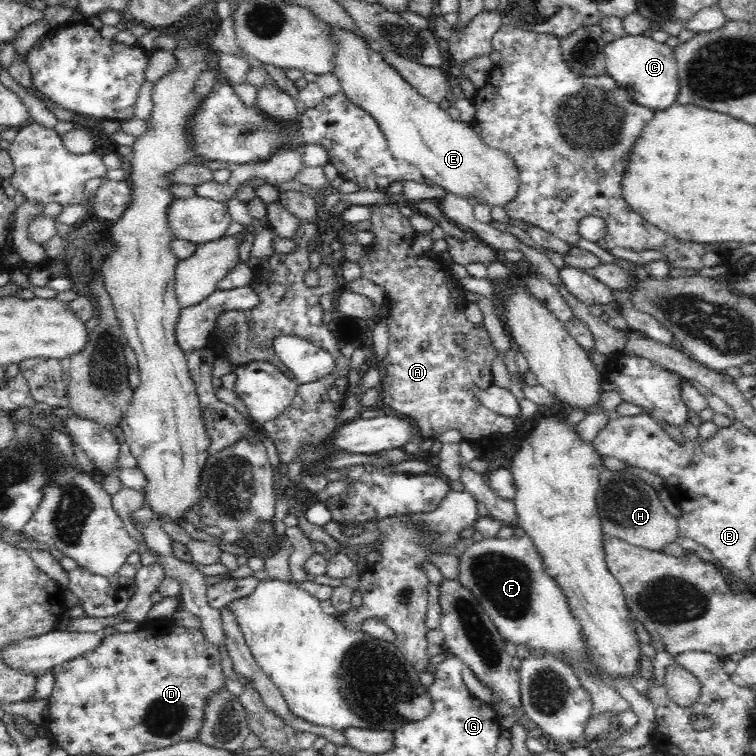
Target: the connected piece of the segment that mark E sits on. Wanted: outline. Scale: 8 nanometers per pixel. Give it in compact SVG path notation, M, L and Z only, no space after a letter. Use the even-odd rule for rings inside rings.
M331 26L339 50L335 54L335 69L332 74L340 81L342 91L352 102L363 107L379 123L387 138L391 153L397 158L413 164L425 178L444 188L446 193L465 201L484 201L488 206L506 206L515 201L519 193L520 178L514 159L503 150L485 145L470 124L462 120L454 121L448 113L435 102L424 98L408 81L404 80L394 68L390 67L382 55L368 45L361 36L356 36L343 28Z

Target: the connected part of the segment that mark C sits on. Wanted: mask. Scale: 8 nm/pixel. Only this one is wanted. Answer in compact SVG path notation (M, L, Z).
M624 35L617 37L605 47L605 65L607 74L624 87L632 100L646 109L663 111L678 104L679 66L675 58L675 50L642 35Z

